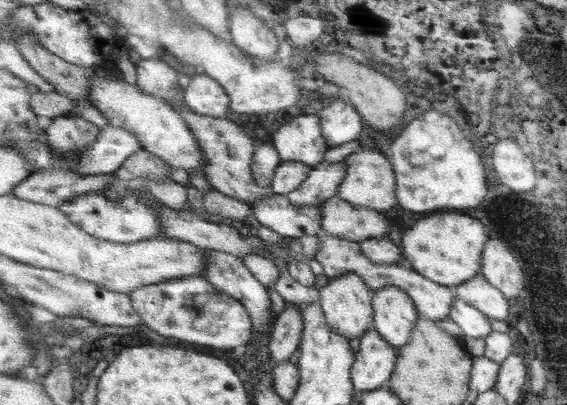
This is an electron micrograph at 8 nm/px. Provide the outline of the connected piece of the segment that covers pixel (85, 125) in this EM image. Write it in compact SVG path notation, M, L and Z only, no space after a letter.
M70 113L52 117L46 131L48 131L50 143L60 151L84 149L92 141L96 141L96 137L100 133L100 129L94 123L90 123L82 117L76 117L76 115L72 117Z

